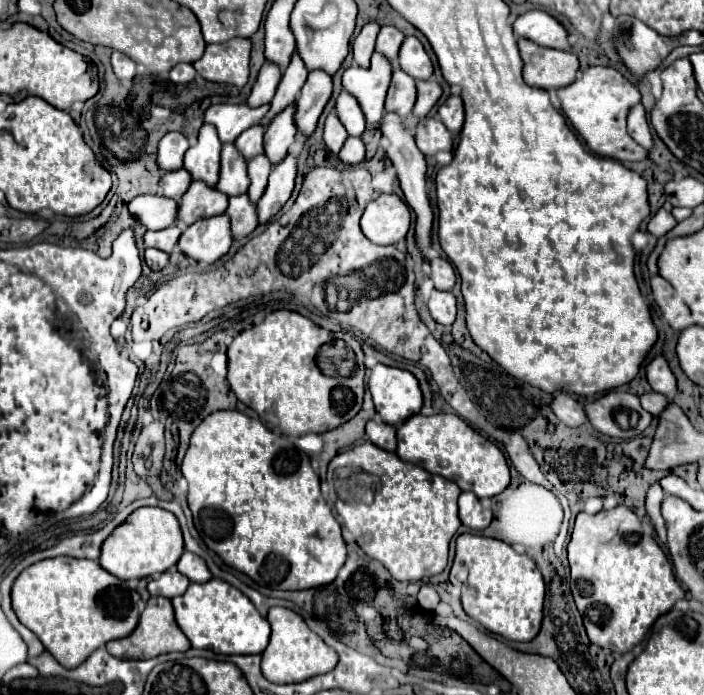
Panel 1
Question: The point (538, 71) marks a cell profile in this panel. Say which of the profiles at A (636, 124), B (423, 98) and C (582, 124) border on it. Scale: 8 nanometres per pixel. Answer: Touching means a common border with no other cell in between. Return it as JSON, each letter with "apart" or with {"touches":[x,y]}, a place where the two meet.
{"A":"apart","B":"apart","C":{"touches":[566,85]}}

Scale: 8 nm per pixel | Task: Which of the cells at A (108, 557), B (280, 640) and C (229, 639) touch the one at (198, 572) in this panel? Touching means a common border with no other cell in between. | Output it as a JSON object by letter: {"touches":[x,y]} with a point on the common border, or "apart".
{"A":{"touches":[180,557]},"B":"apart","C":{"touches":[200,582]}}

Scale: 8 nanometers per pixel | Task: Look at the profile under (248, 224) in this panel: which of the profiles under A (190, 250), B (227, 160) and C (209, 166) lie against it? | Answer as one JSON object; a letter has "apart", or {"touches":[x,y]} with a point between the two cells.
{"A":{"touches":[229,226]},"B":{"touches":[237,195]},"C":"apart"}

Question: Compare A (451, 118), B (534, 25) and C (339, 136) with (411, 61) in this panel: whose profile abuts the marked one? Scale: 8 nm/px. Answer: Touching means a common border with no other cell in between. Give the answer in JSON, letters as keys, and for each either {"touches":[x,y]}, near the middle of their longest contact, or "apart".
{"A":"apart","B":"apart","C":"apart"}

